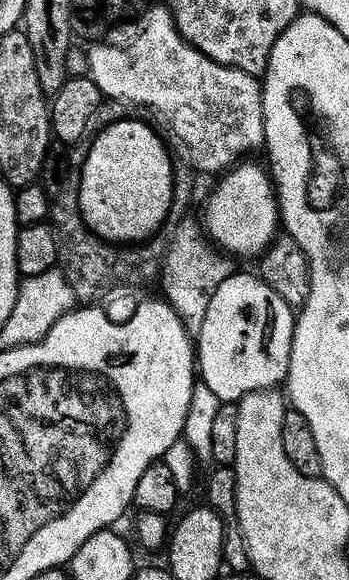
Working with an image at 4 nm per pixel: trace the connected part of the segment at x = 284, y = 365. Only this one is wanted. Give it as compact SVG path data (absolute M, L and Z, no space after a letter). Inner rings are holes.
M233 273L226 277L226 279L214 289L214 293L210 296L209 305L206 306L205 316L202 320L202 327L199 334L197 334L194 339L194 354L198 364L199 382L208 385L211 392L226 403L236 403L243 395L251 391L266 391L279 388L288 377L288 358L290 357L290 345L292 344L293 322L293 308L288 307L286 301L282 301L282 297L278 297L278 293L274 293L274 289L270 289L270 285L263 283L262 280L260 280L259 274L252 273L252 275L239 275L239 273Z

